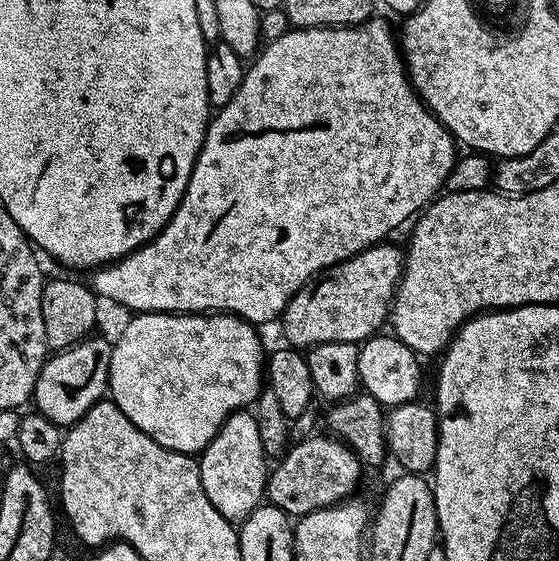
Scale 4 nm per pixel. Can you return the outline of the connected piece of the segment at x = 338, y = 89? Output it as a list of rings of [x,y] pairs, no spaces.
[[[370,18],[364,24],[354,24],[352,28],[293,28],[287,34],[283,34],[283,38],[275,38],[268,41],[256,53],[255,59],[245,69],[245,77],[239,86],[239,90],[235,94],[235,98],[231,98],[231,102],[227,102],[227,106],[216,109],[215,115],[210,119],[205,129],[205,140],[201,144],[201,153],[197,155],[195,166],[191,170],[191,178],[187,182],[187,190],[183,194],[183,198],[179,202],[179,206],[173,212],[173,216],[165,224],[165,229],[159,235],[153,237],[148,244],[141,248],[136,248],[133,252],[122,256],[120,260],[106,264],[92,273],[93,282],[91,288],[102,301],[114,300],[117,304],[122,304],[125,308],[130,308],[130,313],[140,314],[142,312],[175,312],[178,314],[228,314],[237,316],[240,320],[245,320],[254,326],[262,326],[268,320],[276,321],[281,313],[285,311],[287,302],[291,302],[293,295],[299,291],[308,280],[317,275],[318,272],[325,271],[326,268],[335,266],[339,262],[349,260],[355,254],[359,254],[365,248],[372,248],[373,245],[382,243],[400,224],[408,225],[445,188],[445,179],[451,174],[453,164],[459,158],[459,148],[455,143],[452,134],[447,131],[443,125],[437,120],[437,116],[418,96],[413,84],[409,81],[407,65],[403,59],[402,49],[399,47],[398,37],[389,29],[389,24],[385,20],[377,20],[378,18]]]

